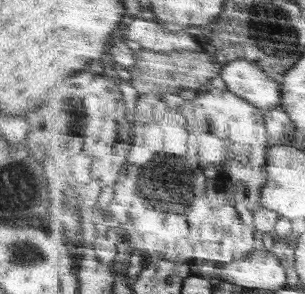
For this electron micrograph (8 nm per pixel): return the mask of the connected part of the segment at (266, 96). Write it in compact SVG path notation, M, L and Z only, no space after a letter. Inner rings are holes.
M236 60L234 64L228 64L222 70L222 79L227 83L227 88L232 92L238 93L252 104L258 105L258 108L266 110L280 106L283 99L283 84L281 79L272 79L262 67L248 60Z

